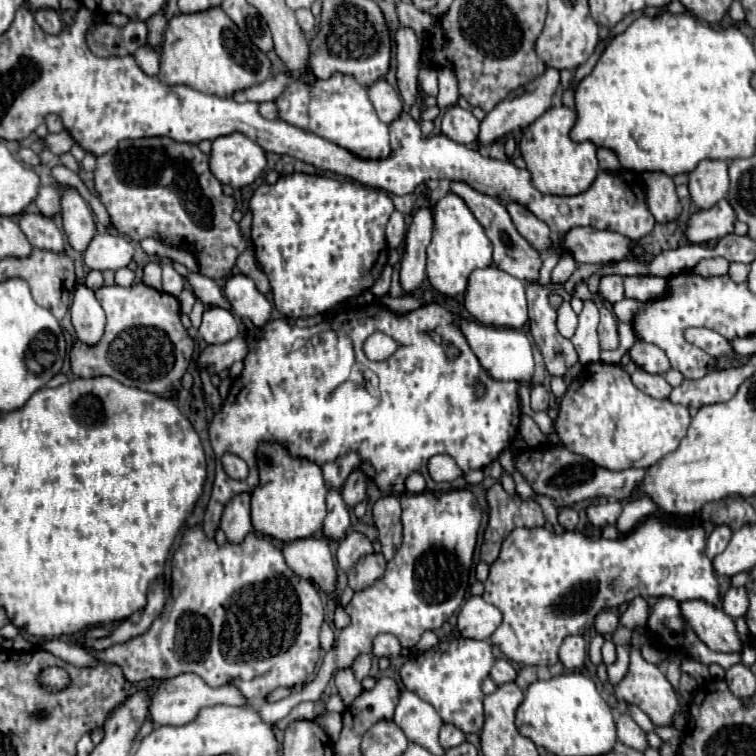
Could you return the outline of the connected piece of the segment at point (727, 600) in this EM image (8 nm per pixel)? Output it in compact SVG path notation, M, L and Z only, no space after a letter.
M729 588L723 596L723 612L731 618L741 618L747 612L749 598L745 588Z

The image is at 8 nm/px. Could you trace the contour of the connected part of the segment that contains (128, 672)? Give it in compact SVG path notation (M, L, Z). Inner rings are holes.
M195 526L191 530L187 530L179 542L179 550L173 554L171 560L171 596L165 604L165 610L161 612L161 616L153 622L153 626L149 628L149 632L145 632L143 636L131 638L125 644L113 644L105 650L93 650L93 654L101 660L101 662L109 662L109 664L119 664L123 668L123 674L129 682L139 682L139 680L163 680L163 678L173 678L185 672L193 672L199 674L209 686L223 686L227 682L233 682L241 688L241 692L247 696L247 700L251 702L261 702L265 700L265 696L269 692L273 692L279 686L301 686L305 684L311 674L315 672L317 660L319 660L319 630L323 624L323 604L321 604L321 596L317 592L317 588L309 582L299 578L295 572L291 572L291 568L285 564L285 558L281 554L281 550L273 544L273 540L269 536L257 536L255 532L251 532L241 544L225 544L225 546L217 546L215 540L209 540L203 532L201 526Z

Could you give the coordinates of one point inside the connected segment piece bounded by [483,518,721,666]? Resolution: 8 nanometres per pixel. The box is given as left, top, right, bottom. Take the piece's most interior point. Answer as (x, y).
(547, 587)

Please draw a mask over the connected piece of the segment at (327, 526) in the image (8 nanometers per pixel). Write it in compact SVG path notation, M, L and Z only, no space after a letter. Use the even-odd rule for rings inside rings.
M329 488L327 494L327 518L323 522L323 536L327 540L341 540L349 528L349 510L341 498L341 492Z

